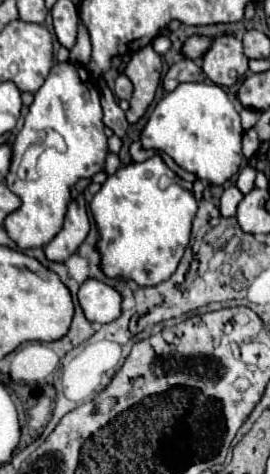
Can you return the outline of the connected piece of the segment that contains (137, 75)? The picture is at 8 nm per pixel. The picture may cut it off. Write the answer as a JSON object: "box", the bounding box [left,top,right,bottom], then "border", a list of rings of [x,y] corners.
{"box":[125,45,162,123],"border":[[[151,45],[131,55],[129,65],[125,67],[125,75],[133,83],[133,97],[127,111],[129,123],[137,123],[151,105],[161,82],[162,66],[162,57],[153,51]]]}

